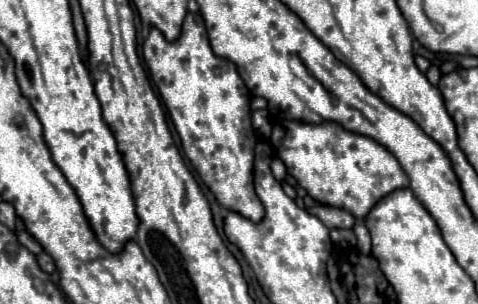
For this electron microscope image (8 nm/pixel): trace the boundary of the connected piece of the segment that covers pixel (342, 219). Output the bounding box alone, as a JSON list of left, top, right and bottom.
[309,206,355,230]

